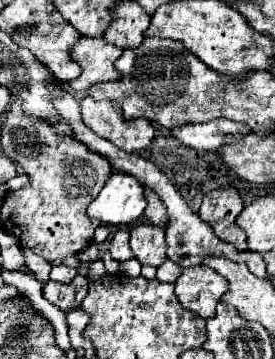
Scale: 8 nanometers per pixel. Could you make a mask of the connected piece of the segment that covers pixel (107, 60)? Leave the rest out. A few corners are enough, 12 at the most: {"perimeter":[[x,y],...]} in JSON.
{"perimeter":[[83,36],[71,58],[83,68],[73,90],[117,82],[121,48]]}

